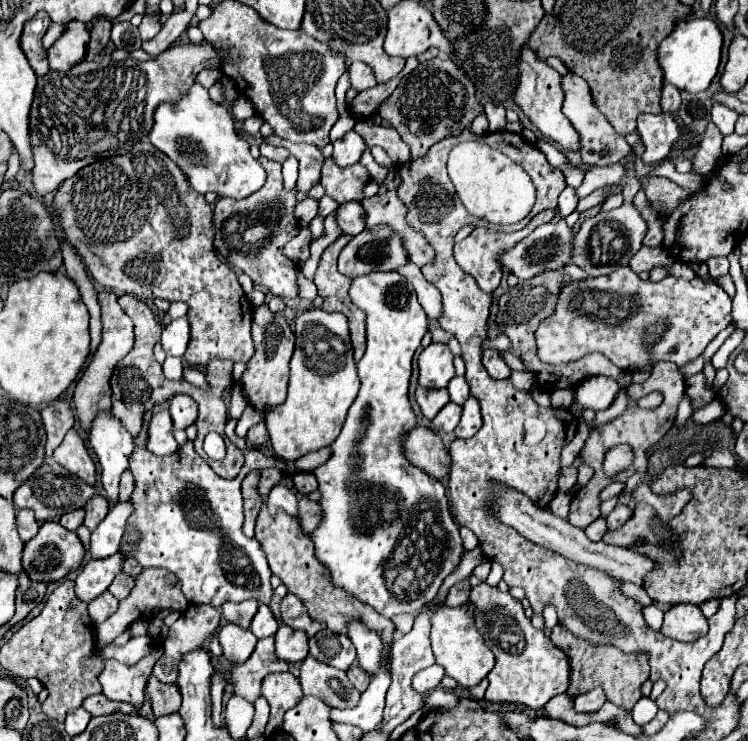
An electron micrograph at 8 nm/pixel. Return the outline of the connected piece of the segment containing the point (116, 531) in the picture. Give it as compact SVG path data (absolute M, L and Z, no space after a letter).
M130 501L118 503L110 509L110 513L104 517L104 521L92 531L92 543L90 543L90 555L94 559L106 559L114 553L118 553L122 535L126 531L126 521L132 515L134 507Z

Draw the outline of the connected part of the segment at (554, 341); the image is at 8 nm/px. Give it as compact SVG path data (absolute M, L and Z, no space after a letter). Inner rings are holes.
M624 265L624 267L618 267L612 275L586 279L586 281L574 281L568 287L564 287L564 291L560 293L560 303L556 305L554 315L550 319L546 319L544 323L540 323L540 327L536 331L538 357L548 365L560 365L560 363L570 363L574 359L580 359L582 355L598 351L604 357L608 357L616 367L630 371L630 373L640 369L650 359L654 363L670 361L676 365L684 365L684 363L696 359L698 355L702 355L706 345L722 329L726 329L730 325L730 309L732 309L732 299L716 283L708 283L698 277L694 277L692 281L686 281L682 277L672 277L672 275L664 277L658 283L652 283L652 281L642 281L630 269L630 265ZM662 319L670 323L670 331L666 331L664 337L652 347L652 355L650 355L642 347L642 331L648 323L662 321Z

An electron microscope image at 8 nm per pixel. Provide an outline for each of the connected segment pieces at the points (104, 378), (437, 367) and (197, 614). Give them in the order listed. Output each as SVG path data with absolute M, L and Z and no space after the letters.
M98 293L98 303L102 307L102 341L100 347L92 359L92 363L88 365L86 373L80 377L80 381L76 383L76 391L74 391L74 405L76 405L76 413L80 419L82 429L88 433L92 427L92 421L96 419L98 413L108 411L110 407L110 387L108 387L108 379L112 375L112 367L116 367L116 363L132 349L132 321L128 319L128 315L124 315L124 311L120 311L120 305L116 303L116 295L114 293Z
M430 343L418 359L420 385L430 389L444 389L454 377L454 355L444 343Z
M196 605L196 609L186 609L170 627L168 639L164 641L164 655L154 667L154 677L162 683L176 683L178 661L184 651L192 651L192 647L200 647L206 639L210 639L218 627L218 621L218 607Z

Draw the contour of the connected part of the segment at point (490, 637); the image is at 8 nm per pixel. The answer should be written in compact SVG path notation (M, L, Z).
M480 583L472 587L470 603L476 605L476 625L482 631L486 645L496 655L496 665L488 673L490 687L484 695L488 703L516 703L530 709L544 707L554 695L566 693L570 679L570 659L556 647L544 631L538 631L524 615L522 603L510 593Z

